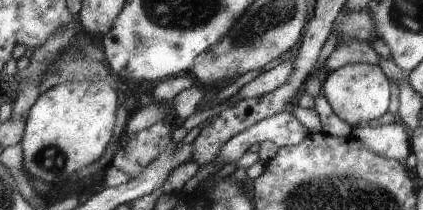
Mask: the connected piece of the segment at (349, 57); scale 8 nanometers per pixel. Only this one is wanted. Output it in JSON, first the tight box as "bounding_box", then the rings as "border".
{"bounding_box":[323,40,383,71],"border":[[[362,40],[342,42],[338,44],[325,61],[323,68],[332,71],[342,68],[348,63],[366,63],[372,66],[382,66],[383,60],[371,43]]]}

